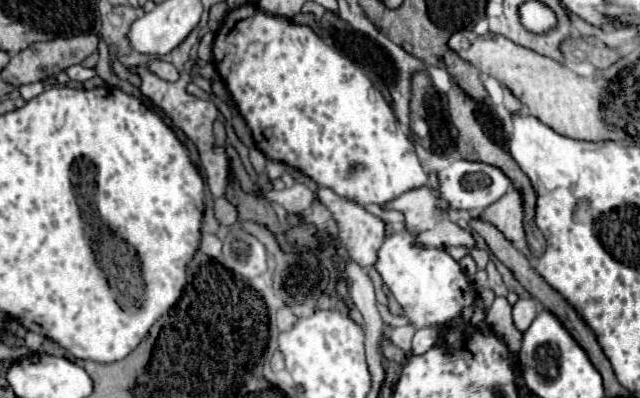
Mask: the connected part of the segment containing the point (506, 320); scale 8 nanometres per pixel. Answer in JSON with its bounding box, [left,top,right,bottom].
[486,297,522,353]

